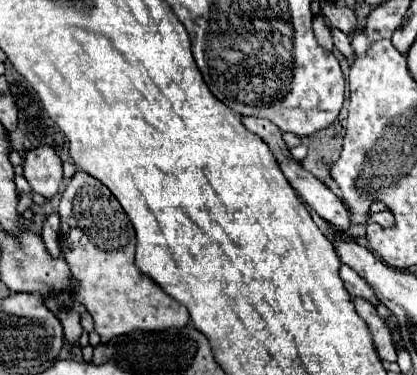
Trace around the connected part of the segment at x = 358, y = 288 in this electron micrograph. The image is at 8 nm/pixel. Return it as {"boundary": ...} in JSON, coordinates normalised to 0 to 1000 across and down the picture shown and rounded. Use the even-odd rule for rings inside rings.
{"boundary":[[[818,707],[818,717],[813,717],[813,733],[818,733],[818,744],[823,744],[823,755],[827,755],[827,771],[842,781],[842,787],[861,787],[861,792],[875,792],[885,808],[894,808],[894,813],[904,813],[904,792],[899,792],[899,781],[894,781],[894,771],[842,717],[842,712],[832,712],[832,707]]]}

